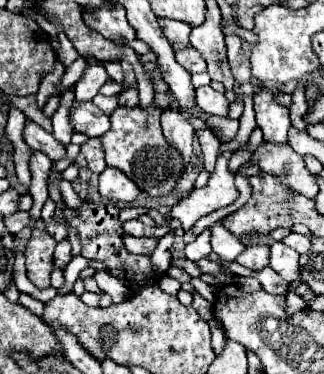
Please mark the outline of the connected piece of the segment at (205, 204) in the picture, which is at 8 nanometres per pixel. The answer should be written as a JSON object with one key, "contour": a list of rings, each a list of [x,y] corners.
{"contour":[[[220,156],[208,184],[204,188],[196,188],[190,198],[172,206],[170,216],[180,220],[184,232],[188,232],[198,222],[198,218],[232,204],[236,198],[238,190],[234,186],[234,176],[228,172],[228,160]]]}

